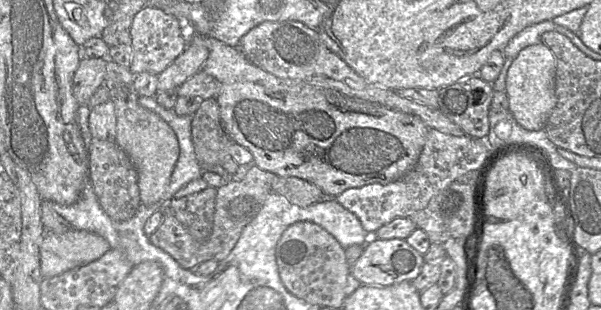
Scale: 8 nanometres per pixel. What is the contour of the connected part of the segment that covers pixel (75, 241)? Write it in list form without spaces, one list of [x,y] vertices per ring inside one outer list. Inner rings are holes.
[[[86,230],[46,231],[40,245],[41,274],[43,278],[62,274],[99,259],[110,249],[105,238]]]

